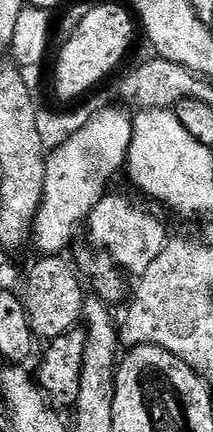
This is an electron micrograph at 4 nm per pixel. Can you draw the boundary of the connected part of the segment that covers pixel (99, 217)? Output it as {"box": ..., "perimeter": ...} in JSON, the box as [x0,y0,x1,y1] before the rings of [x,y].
{"box":[87,193,167,277],"perimeter":[[[113,193],[106,194],[105,198],[99,201],[99,205],[95,205],[87,220],[87,231],[88,227],[90,241],[95,246],[102,247],[107,254],[113,255],[109,256],[112,262],[122,272],[130,276],[133,274],[133,277],[143,274],[147,265],[151,265],[151,261],[155,261],[155,257],[163,253],[167,242],[164,225],[151,212],[144,211],[143,208],[136,207],[131,200]]]}

